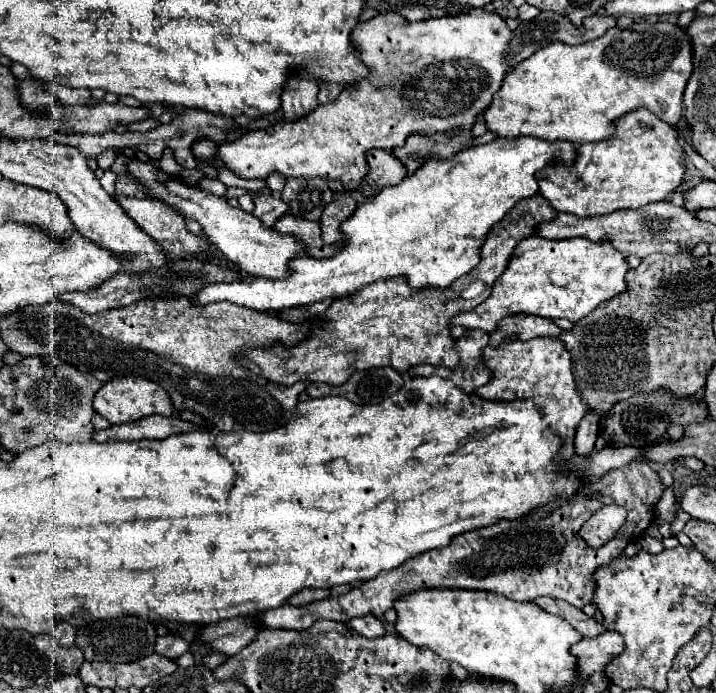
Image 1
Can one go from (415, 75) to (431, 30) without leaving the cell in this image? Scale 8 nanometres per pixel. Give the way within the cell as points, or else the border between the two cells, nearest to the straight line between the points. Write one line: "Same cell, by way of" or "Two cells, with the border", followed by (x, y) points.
Same cell, by way of (424, 54)

